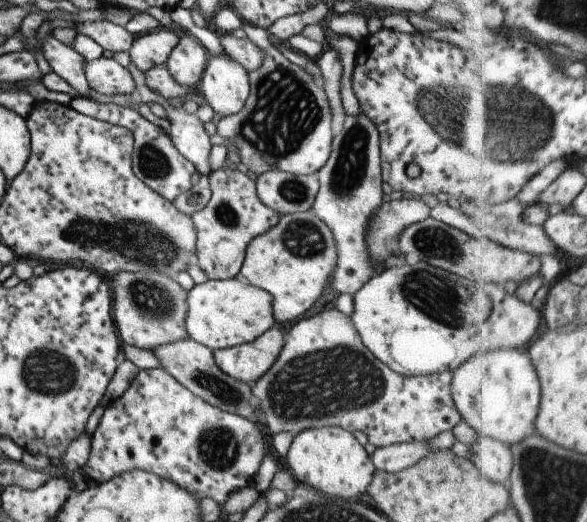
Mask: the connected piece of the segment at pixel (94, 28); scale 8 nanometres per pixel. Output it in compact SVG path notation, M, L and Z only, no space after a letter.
M72 21L77 34L91 38L101 49L111 53L128 51L133 43L133 37L124 28L107 21Z

